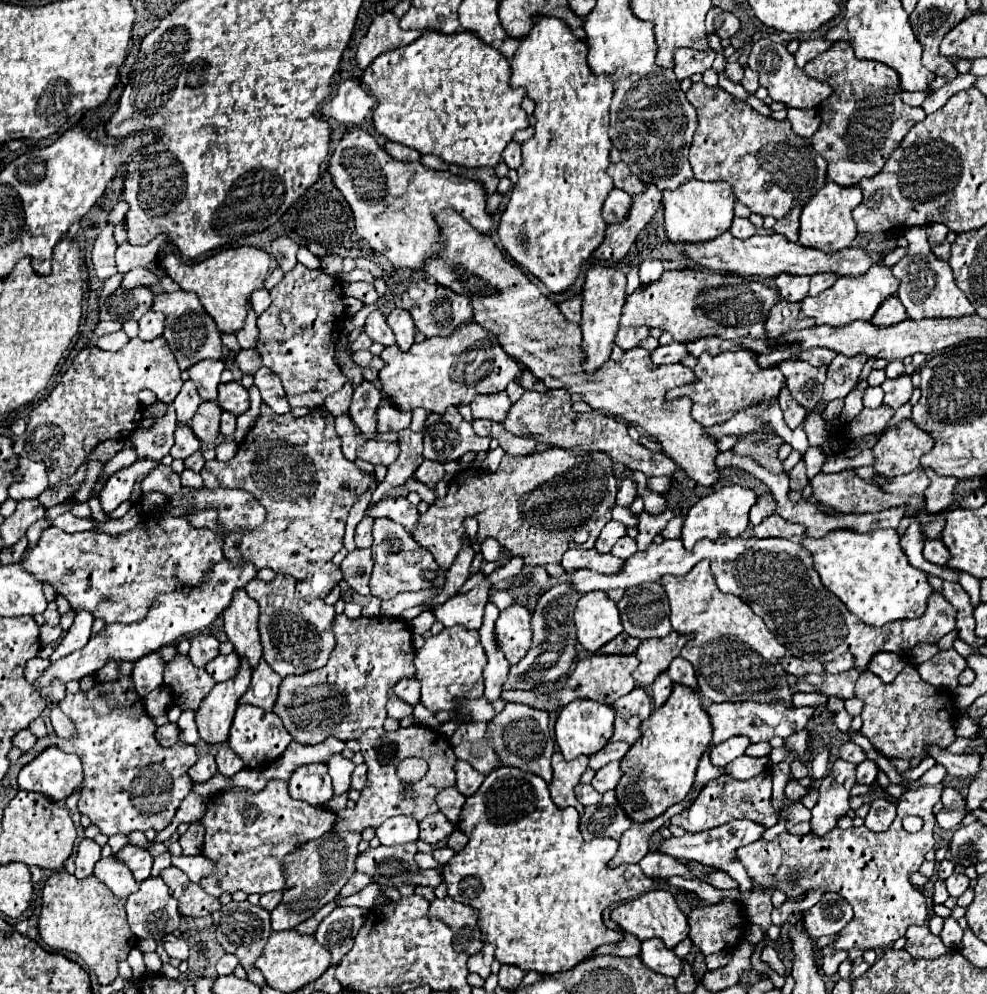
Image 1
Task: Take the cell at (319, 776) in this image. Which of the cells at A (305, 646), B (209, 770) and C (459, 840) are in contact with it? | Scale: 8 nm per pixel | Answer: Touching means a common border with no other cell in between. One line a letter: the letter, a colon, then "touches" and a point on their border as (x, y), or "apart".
A: apart
B: apart
C: apart

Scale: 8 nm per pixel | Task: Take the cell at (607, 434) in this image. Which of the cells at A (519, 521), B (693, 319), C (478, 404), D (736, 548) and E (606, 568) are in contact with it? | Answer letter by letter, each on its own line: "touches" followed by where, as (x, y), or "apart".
A: touches (584, 451)
B: apart
C: touches (507, 413)
D: apart
E: apart

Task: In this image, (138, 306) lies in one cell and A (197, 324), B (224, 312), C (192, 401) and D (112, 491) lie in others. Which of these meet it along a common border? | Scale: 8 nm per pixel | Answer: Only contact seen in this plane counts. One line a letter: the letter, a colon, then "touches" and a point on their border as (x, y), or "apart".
A: touches (153, 301)
B: apart
C: apart
D: apart

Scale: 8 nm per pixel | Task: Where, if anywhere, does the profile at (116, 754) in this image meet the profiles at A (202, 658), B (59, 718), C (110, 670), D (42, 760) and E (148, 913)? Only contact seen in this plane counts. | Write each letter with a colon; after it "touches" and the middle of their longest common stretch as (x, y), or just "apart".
A: apart
B: touches (71, 720)
C: touches (114, 680)
D: touches (80, 761)
E: apart

